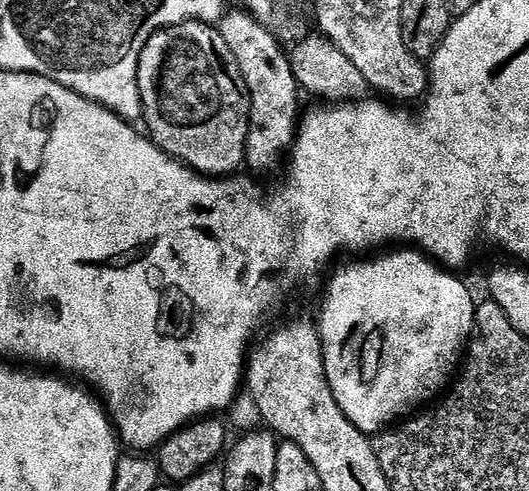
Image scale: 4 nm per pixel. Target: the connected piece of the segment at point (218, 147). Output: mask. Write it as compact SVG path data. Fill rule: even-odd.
M184 22L178 26L169 26L166 30L155 32L155 36L151 36L151 40L147 42L141 53L137 83L141 93L143 122L149 125L149 130L147 129L148 137L152 138L154 144L162 152L170 154L172 158L182 162L184 166L190 166L198 174L204 174L211 178L236 175L240 171L237 169L242 169L245 166L245 145L247 144L247 132L249 131L249 93L245 91L245 82L241 79L239 64L235 60L231 48L227 48L221 31L216 25L207 22Z

